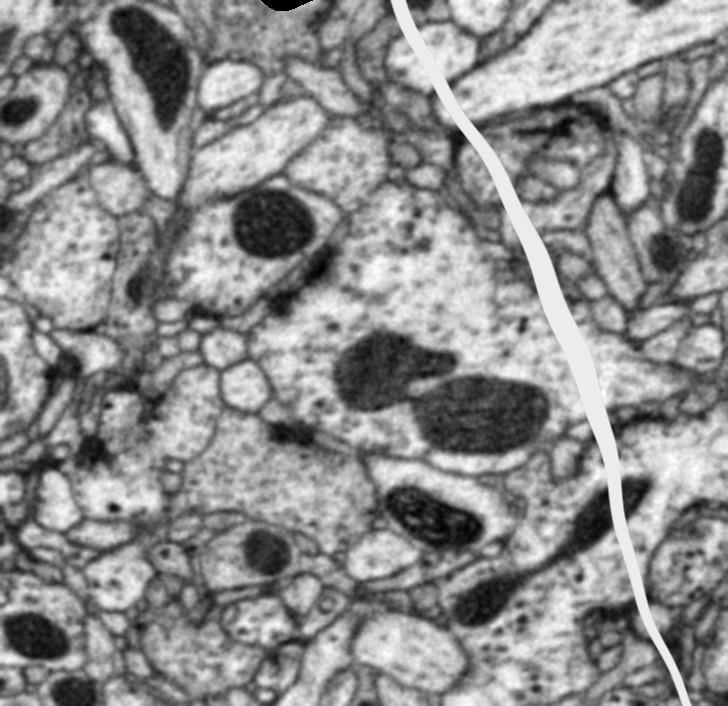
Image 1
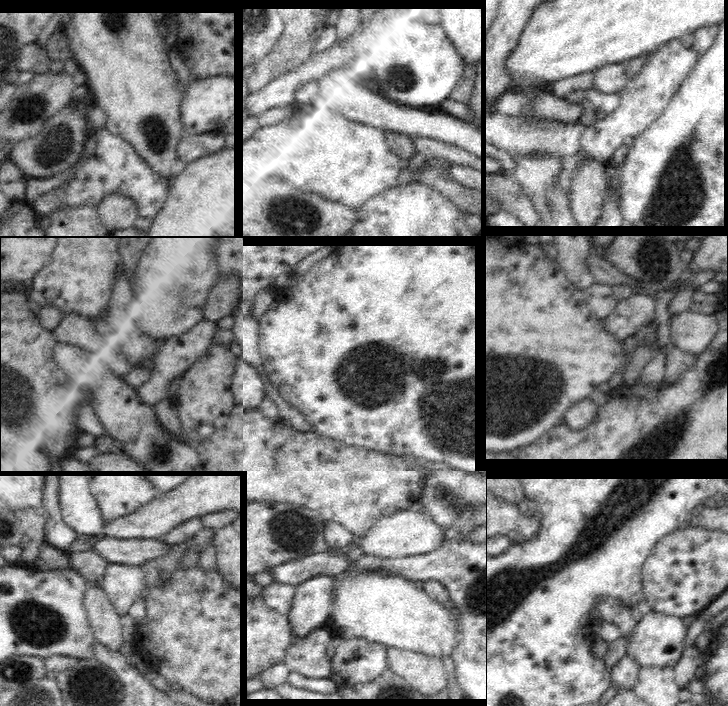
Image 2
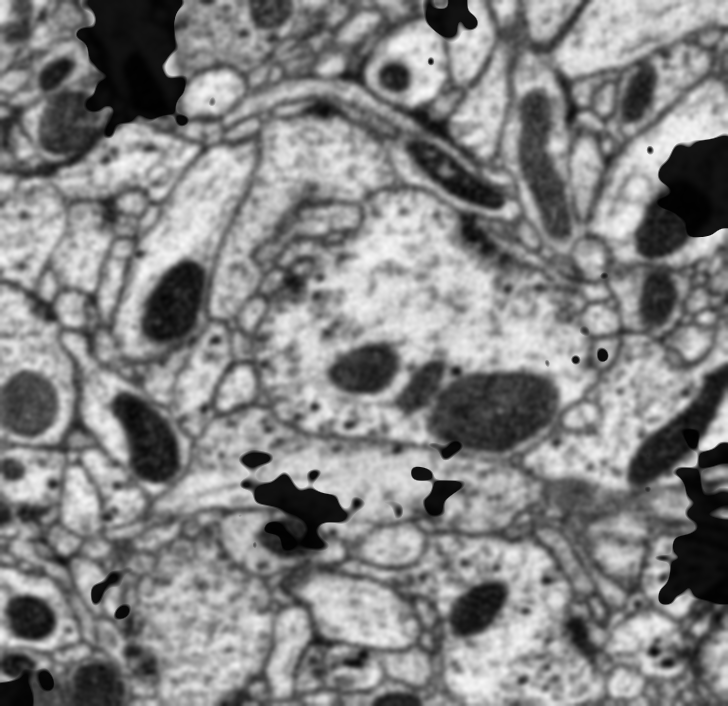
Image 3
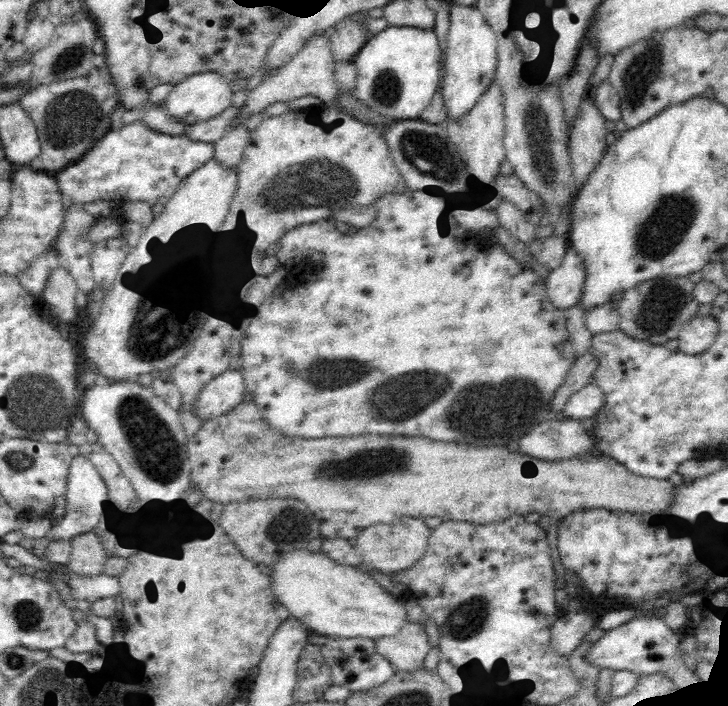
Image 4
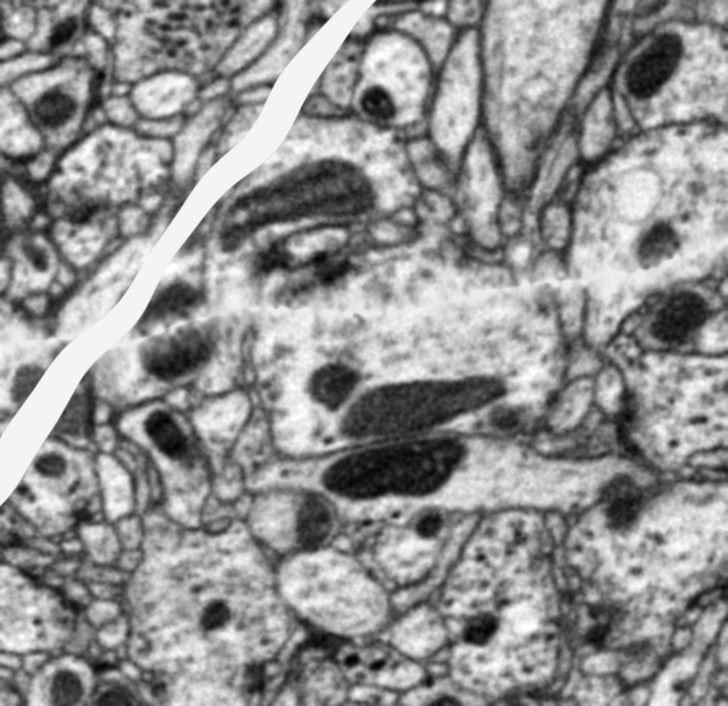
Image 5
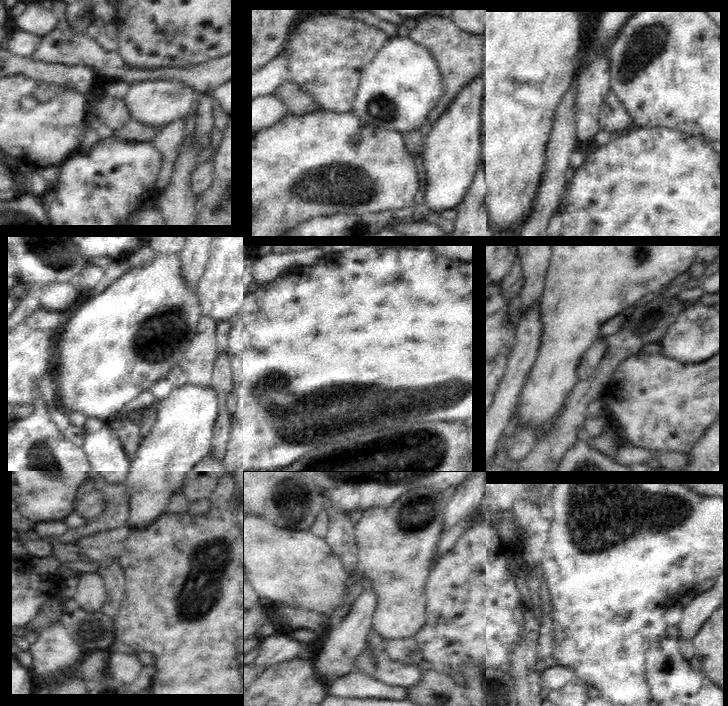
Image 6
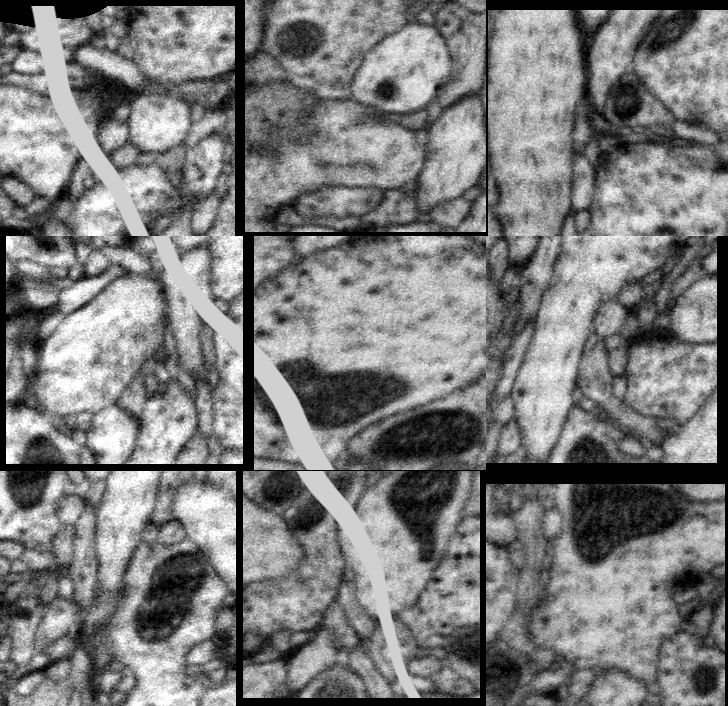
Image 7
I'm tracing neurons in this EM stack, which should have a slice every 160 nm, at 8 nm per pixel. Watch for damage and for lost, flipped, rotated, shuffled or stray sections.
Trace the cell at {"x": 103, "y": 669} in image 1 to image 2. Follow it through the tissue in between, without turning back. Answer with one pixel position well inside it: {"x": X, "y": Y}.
{"x": 106, "y": 624}

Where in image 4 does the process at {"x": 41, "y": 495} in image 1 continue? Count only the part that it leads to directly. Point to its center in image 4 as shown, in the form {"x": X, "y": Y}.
{"x": 87, "y": 496}

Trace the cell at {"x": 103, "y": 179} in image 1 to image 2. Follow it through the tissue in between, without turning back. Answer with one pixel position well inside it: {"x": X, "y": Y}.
{"x": 117, "y": 211}

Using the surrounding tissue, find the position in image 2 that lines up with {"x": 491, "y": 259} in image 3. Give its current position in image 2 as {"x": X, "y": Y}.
{"x": 494, "y": 242}

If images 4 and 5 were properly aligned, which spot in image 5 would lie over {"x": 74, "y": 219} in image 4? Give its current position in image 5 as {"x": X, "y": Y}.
{"x": 58, "y": 214}

